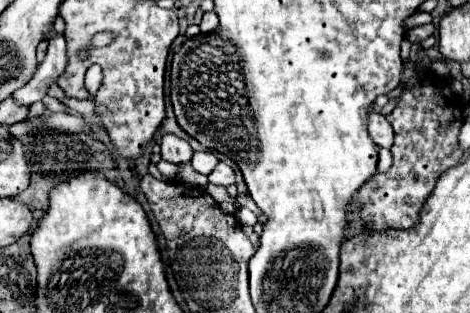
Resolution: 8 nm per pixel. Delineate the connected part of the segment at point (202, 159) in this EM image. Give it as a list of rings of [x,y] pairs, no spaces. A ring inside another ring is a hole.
[[[205,150],[205,152],[195,152],[193,154],[193,158],[191,158],[191,166],[197,170],[197,172],[201,172],[201,174],[209,174],[215,166],[217,166],[217,158],[215,158],[215,154],[213,152],[209,152],[209,150]]]

